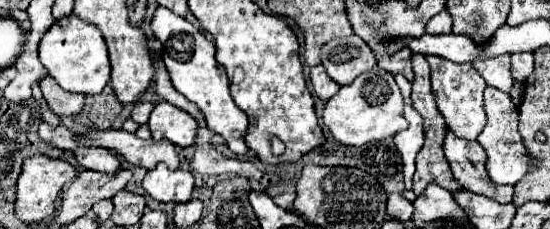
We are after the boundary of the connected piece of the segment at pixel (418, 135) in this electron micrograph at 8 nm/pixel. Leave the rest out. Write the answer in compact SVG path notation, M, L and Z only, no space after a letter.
M411 104L405 106L405 118L409 122L409 128L395 136L395 144L397 144L397 150L401 152L403 166L405 166L405 170L403 170L405 188L411 190L411 184L413 184L411 180L413 180L413 172L415 172L415 156L423 146L425 132L423 132L423 120L421 120L419 112Z

